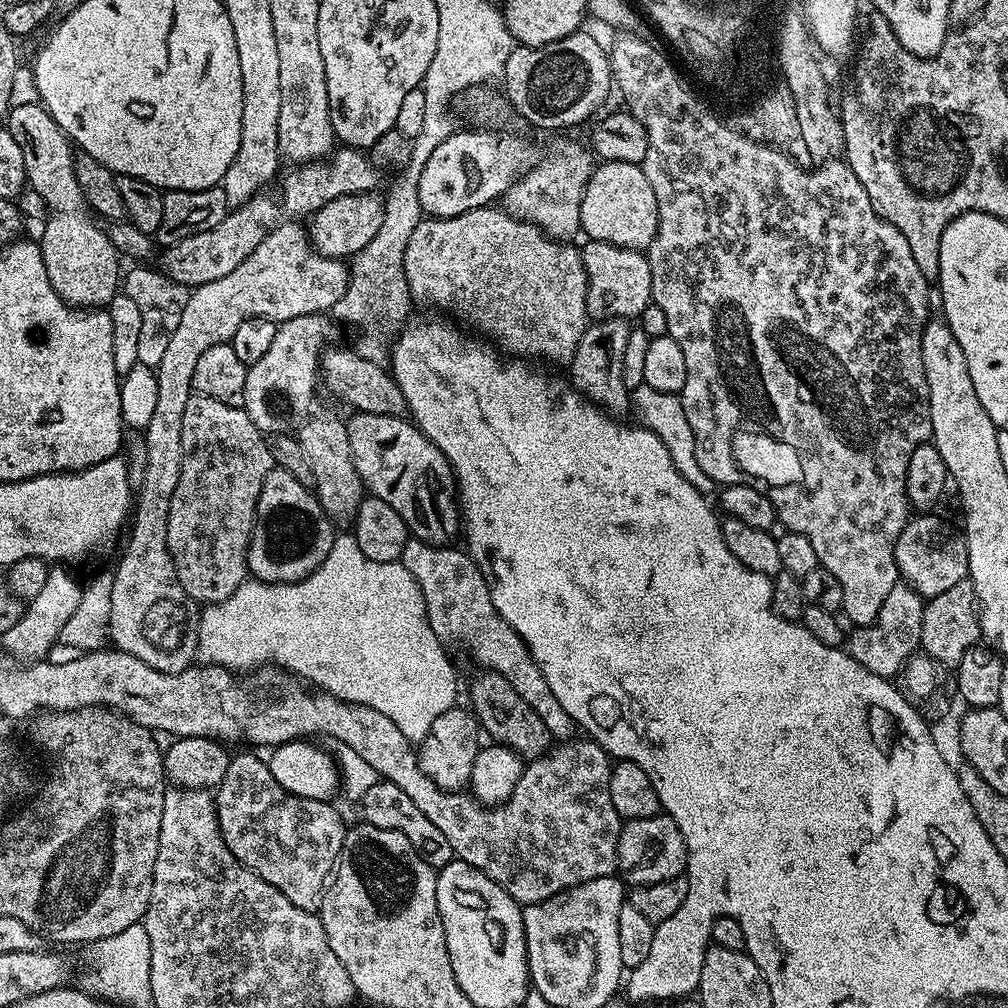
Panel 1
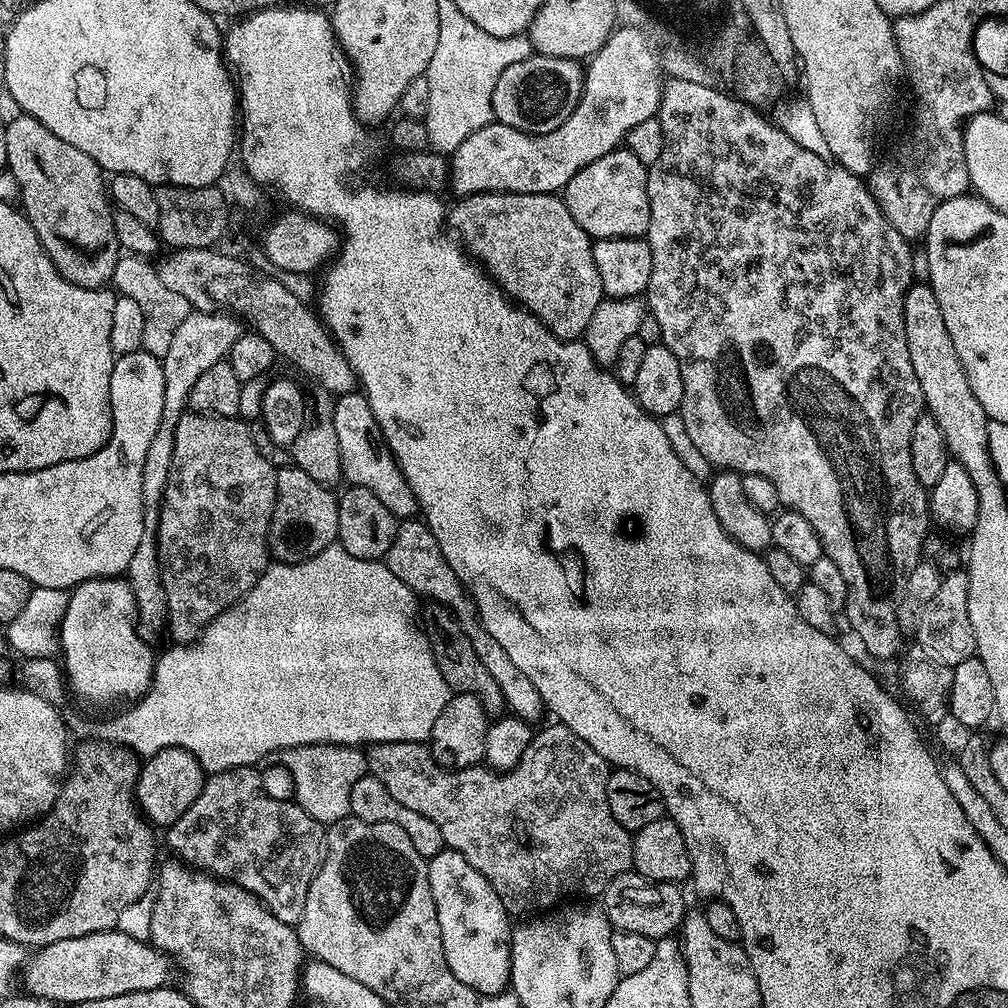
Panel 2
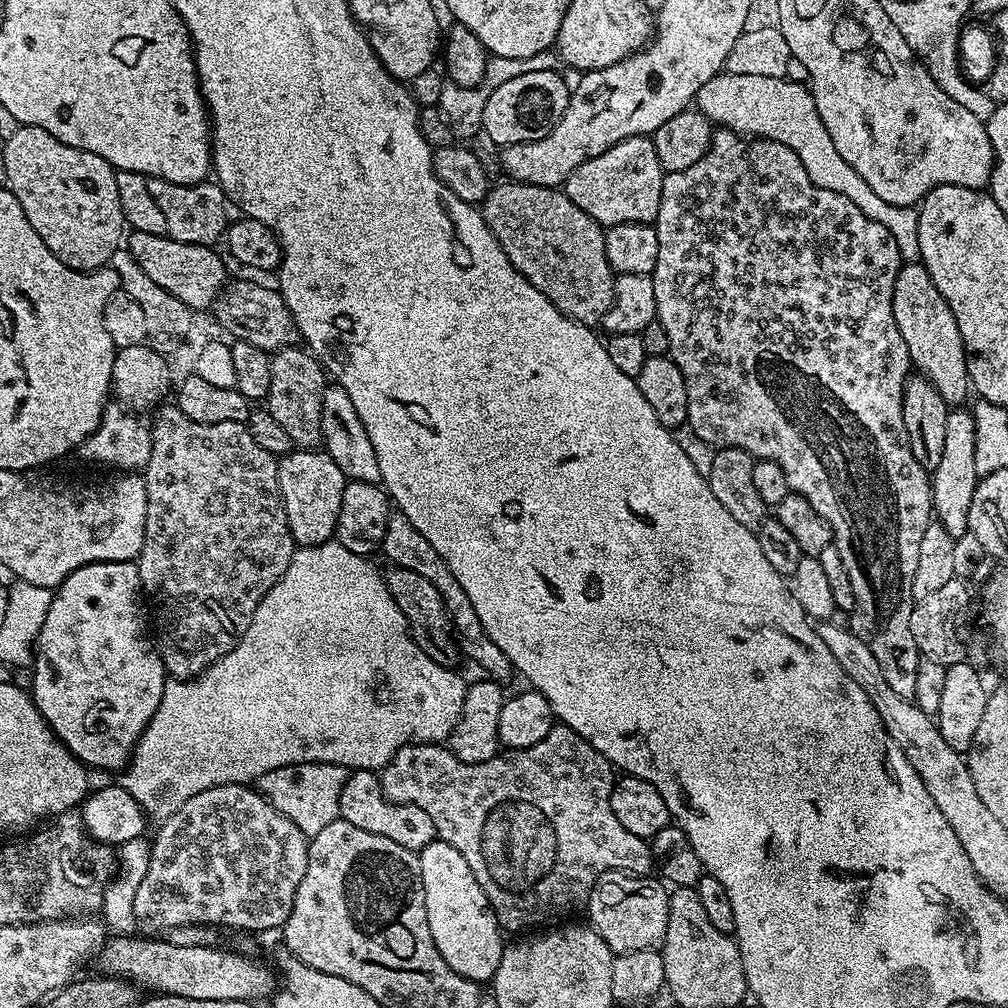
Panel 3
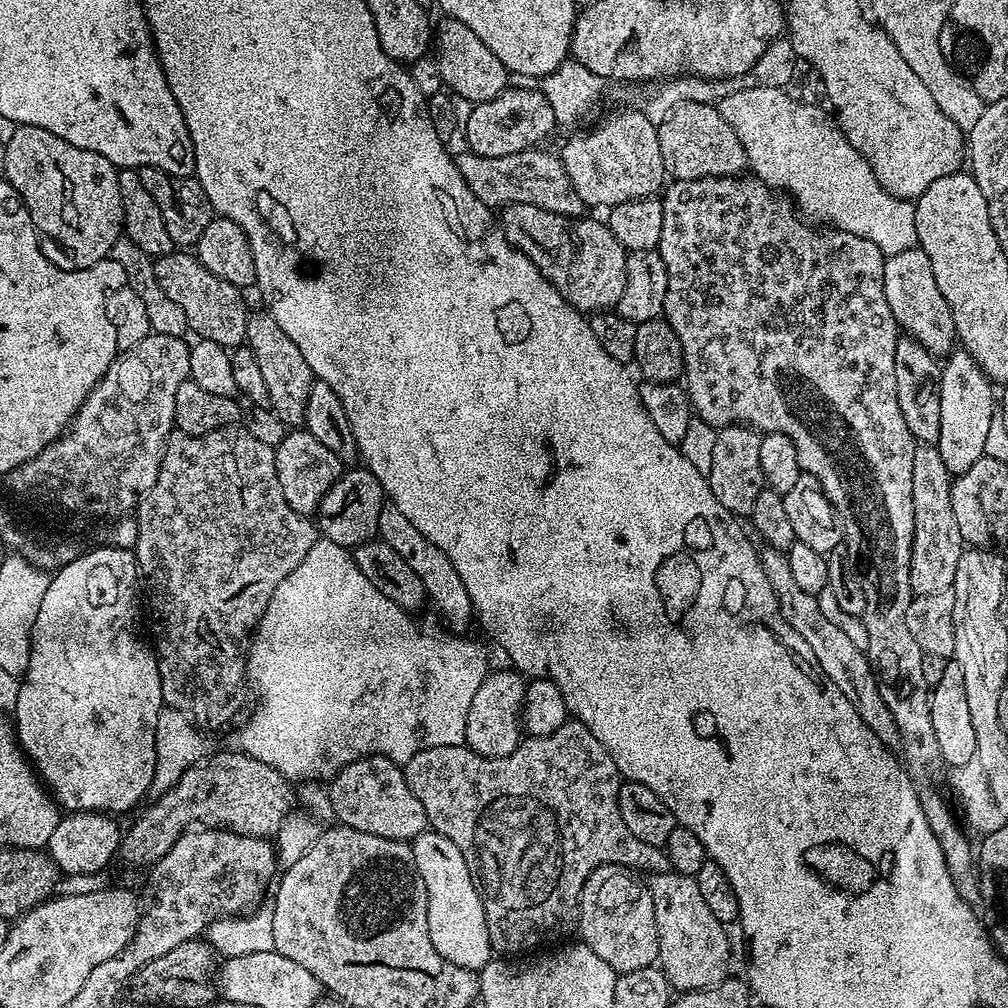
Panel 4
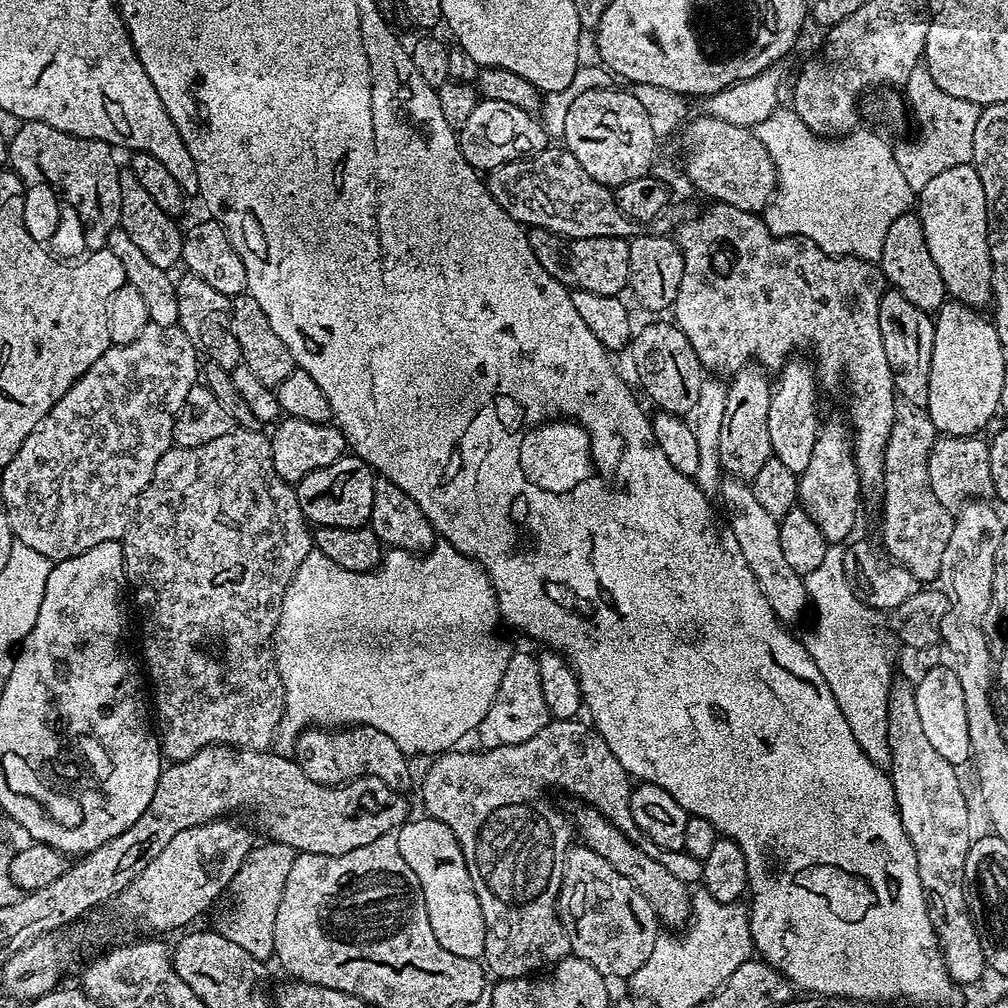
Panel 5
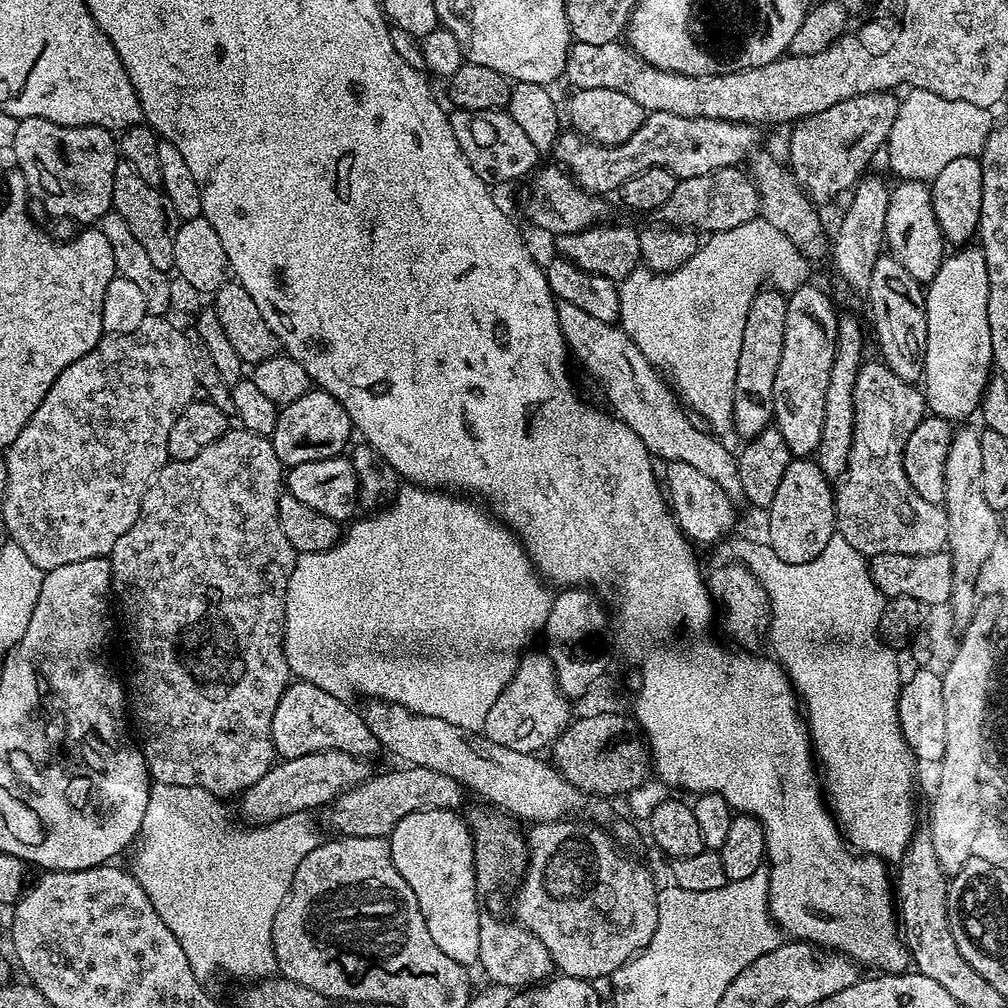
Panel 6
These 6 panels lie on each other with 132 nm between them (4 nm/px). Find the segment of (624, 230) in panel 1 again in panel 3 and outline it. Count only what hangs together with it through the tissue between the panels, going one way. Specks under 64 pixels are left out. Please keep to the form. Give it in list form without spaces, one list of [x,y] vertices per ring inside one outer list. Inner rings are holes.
[[[631,136],[598,154],[598,158],[590,158],[582,162],[562,185],[562,191],[568,195],[570,202],[585,212],[591,220],[601,226],[613,224],[646,224],[651,225],[658,214],[658,206],[662,198],[662,182],[665,171],[660,167],[658,154],[654,150],[651,139],[647,136]]]

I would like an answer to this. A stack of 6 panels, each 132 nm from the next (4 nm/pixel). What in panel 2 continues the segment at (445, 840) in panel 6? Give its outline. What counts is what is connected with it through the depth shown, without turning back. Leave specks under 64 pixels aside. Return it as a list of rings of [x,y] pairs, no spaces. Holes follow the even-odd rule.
[[[451,850],[440,852],[428,860],[428,877],[438,914],[438,926],[442,926],[442,946],[446,962],[450,970],[454,970],[454,978],[458,978],[458,982],[466,982],[466,986],[473,988],[481,997],[496,996],[505,991],[510,984],[514,928],[511,923],[508,925],[510,913],[504,908],[494,886],[490,886],[490,882],[486,882],[486,878],[482,878],[482,874],[478,874],[478,870],[474,870],[474,866],[470,866],[470,862],[462,858],[462,854]]]

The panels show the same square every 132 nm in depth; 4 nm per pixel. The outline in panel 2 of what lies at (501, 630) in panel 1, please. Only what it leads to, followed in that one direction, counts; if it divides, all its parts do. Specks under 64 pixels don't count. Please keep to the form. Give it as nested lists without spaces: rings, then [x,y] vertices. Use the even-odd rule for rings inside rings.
[[[404,518],[397,523],[394,542],[390,542],[386,563],[390,570],[394,570],[394,578],[402,578],[402,582],[406,582],[406,586],[410,586],[410,590],[416,593],[417,597],[444,604],[452,611],[452,615],[470,638],[475,653],[481,658],[486,669],[490,670],[494,681],[498,682],[498,690],[502,690],[507,711],[511,715],[529,722],[536,722],[540,715],[545,715],[542,694],[538,694],[538,690],[534,690],[534,682],[530,682],[530,678],[526,678],[526,674],[522,674],[522,670],[518,670],[518,666],[510,662],[506,650],[502,650],[502,646],[498,646],[494,638],[490,638],[490,634],[476,615],[476,604],[462,586],[458,574],[450,570],[450,562],[442,558],[442,550],[423,519]]]

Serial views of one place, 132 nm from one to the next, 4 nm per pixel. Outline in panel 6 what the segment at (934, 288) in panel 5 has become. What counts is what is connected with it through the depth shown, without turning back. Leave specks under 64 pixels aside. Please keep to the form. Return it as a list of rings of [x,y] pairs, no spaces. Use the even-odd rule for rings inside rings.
[[[900,180],[897,185],[888,194],[884,231],[886,248],[919,284],[927,286],[934,274],[938,274],[946,255],[946,241],[938,220],[934,218],[932,193],[927,183],[918,180]]]

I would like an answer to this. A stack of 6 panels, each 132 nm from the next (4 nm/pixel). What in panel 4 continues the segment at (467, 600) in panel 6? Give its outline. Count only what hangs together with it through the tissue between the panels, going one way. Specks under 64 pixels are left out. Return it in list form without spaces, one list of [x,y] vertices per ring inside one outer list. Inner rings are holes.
[[[318,538],[314,542],[314,546],[310,546],[310,554],[306,554],[306,558],[302,558],[302,562],[298,562],[298,566],[294,566],[294,570],[286,578],[282,578],[282,582],[278,586],[278,590],[274,590],[274,594],[270,598],[270,602],[266,606],[266,610],[262,614],[259,624],[256,625],[250,636],[250,643],[246,648],[246,680],[249,685],[256,687],[256,692],[260,695],[260,701],[256,704],[256,709],[252,712],[252,717],[248,721],[243,721],[244,740],[272,740],[272,766],[274,770],[278,770],[278,774],[282,774],[289,782],[324,782],[340,772],[350,762],[362,758],[363,756],[385,756],[390,758],[394,763],[403,766],[410,758],[414,758],[414,754],[418,754],[427,748],[434,746],[454,746],[455,744],[464,744],[464,735],[466,734],[466,718],[470,714],[470,702],[474,702],[474,694],[478,694],[478,686],[482,686],[482,682],[487,678],[490,671],[488,665],[488,652],[476,640],[467,640],[464,634],[452,634],[456,636],[427,636],[418,625],[415,624],[413,613],[404,611],[394,603],[390,598],[386,598],[386,594],[379,592],[377,588],[371,584],[366,578],[366,574],[362,574],[362,570],[358,570],[358,566],[352,560],[351,551],[345,545]]]

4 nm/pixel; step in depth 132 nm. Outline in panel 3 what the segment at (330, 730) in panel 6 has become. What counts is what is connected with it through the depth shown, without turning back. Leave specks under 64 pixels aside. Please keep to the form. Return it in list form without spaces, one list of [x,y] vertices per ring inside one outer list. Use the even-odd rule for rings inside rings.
[[[356,770],[349,775],[341,790],[339,819],[350,822],[350,826],[358,826],[358,830],[382,834],[382,838],[390,838],[390,842],[398,842],[398,846],[406,846],[406,850],[417,854],[437,839],[434,818],[413,804],[395,804],[386,799],[379,775],[372,770]]]

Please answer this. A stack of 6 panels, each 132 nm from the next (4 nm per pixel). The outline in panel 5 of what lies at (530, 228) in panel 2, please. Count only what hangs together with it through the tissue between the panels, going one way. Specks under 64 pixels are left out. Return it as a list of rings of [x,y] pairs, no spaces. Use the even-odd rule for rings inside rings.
[[[533,228],[528,241],[542,266],[569,290],[590,290],[590,294],[620,296],[628,288],[630,250],[622,238],[582,238],[569,240],[545,228]]]

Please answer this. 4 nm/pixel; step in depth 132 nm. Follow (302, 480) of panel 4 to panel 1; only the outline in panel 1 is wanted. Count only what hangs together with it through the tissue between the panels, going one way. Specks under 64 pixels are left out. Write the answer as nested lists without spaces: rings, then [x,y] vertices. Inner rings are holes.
[[[272,467],[266,482],[262,482],[262,494],[258,494],[256,521],[248,547],[249,573],[267,584],[293,584],[314,574],[326,562],[326,554],[330,554],[332,528],[333,521],[317,502],[315,491],[298,482],[287,470]]]

